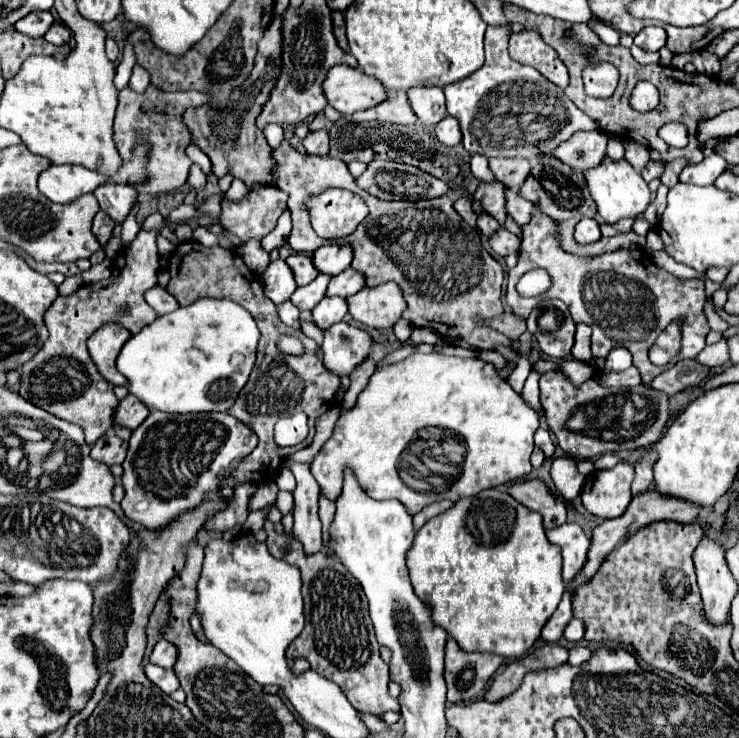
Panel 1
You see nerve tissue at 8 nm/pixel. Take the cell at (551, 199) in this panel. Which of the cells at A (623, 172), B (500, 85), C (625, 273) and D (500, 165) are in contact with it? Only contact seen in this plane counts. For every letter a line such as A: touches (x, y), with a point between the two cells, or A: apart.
A: touches (589, 194)
B: touches (540, 157)
C: touches (558, 236)
D: touches (526, 177)

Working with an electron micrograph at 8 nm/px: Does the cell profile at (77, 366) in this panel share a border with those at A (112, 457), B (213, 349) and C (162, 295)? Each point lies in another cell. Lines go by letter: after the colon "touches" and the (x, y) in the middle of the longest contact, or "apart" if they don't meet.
A: touches (102, 435)
B: touches (144, 325)
C: touches (147, 301)

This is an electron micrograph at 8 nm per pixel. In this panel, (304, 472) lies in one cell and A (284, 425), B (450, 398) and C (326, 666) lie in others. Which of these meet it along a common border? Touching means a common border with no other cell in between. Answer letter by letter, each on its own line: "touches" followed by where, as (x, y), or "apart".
A: apart
B: touches (315, 478)
C: touches (303, 548)

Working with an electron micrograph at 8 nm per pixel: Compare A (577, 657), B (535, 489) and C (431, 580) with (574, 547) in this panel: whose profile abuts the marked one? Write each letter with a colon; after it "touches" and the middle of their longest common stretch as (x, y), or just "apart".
A: apart
B: touches (557, 526)
C: touches (560, 555)

